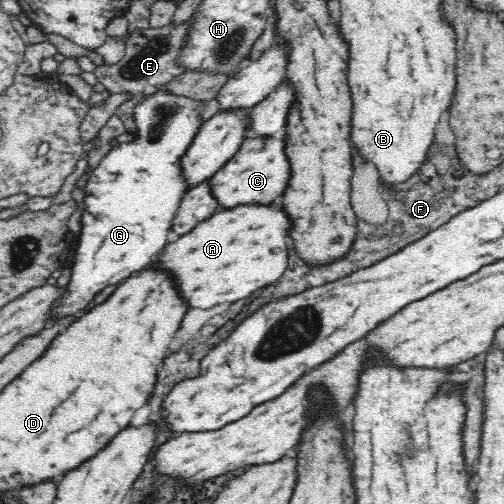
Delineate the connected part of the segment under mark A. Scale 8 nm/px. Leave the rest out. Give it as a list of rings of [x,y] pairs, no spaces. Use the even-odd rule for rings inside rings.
[[[268,204],[230,208],[198,223],[176,241],[167,242],[150,267],[173,278],[187,308],[210,310],[218,304],[232,305],[284,274],[289,259],[284,238],[288,228],[290,222],[282,208],[272,209]]]

